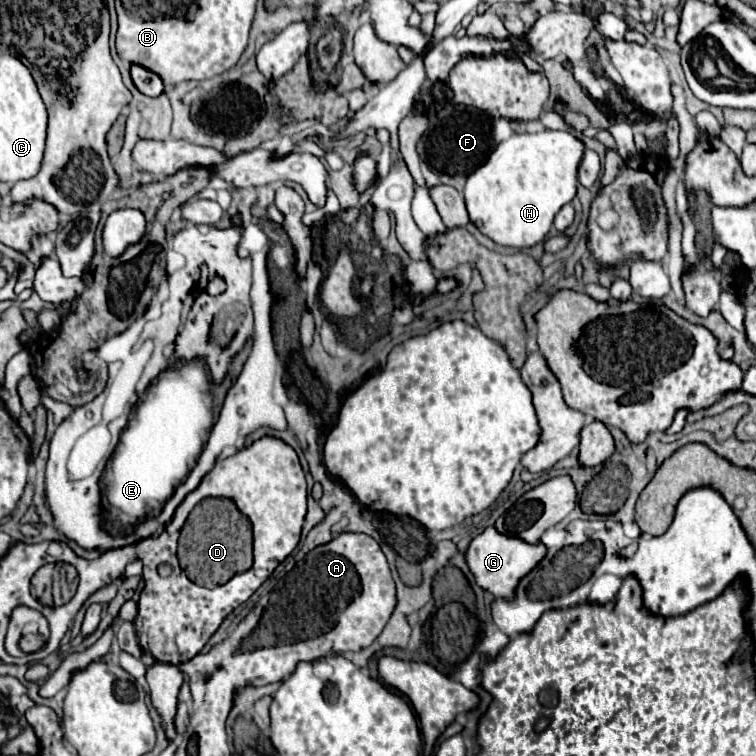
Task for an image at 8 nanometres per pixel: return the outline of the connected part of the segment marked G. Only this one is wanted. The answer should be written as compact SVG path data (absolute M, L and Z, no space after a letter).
M488 526L482 534L478 534L470 542L464 558L480 588L488 590L496 598L506 598L506 596L514 596L514 584L518 584L518 580L526 576L526 572L530 572L530 568L534 568L544 554L546 548L542 544L522 544L522 540L502 536L496 532L494 526Z

